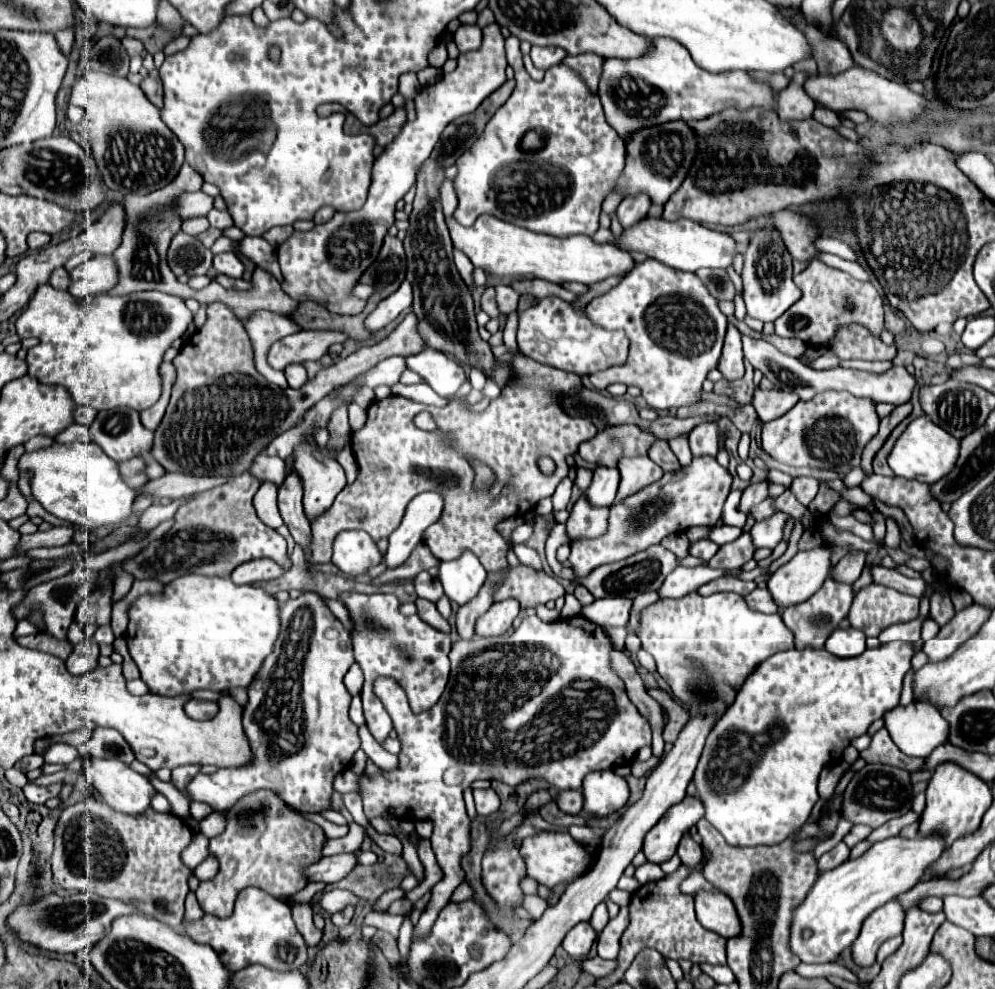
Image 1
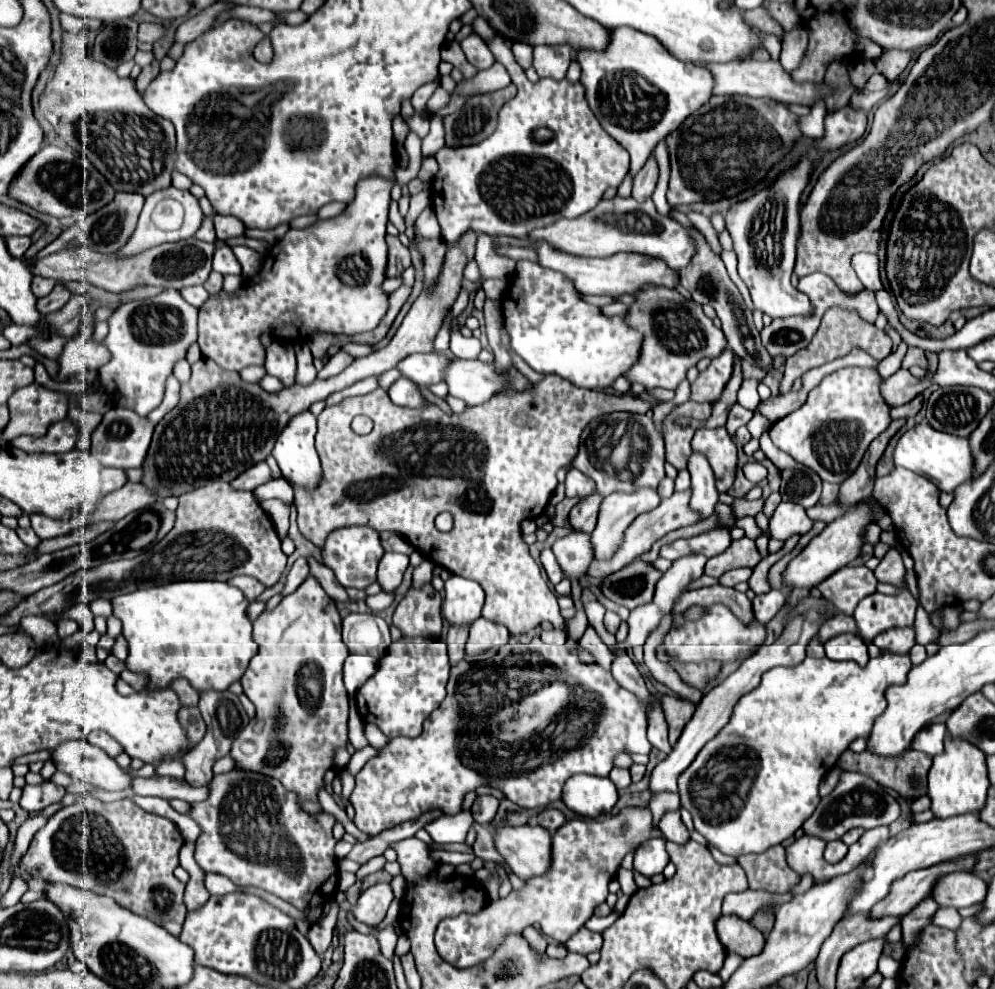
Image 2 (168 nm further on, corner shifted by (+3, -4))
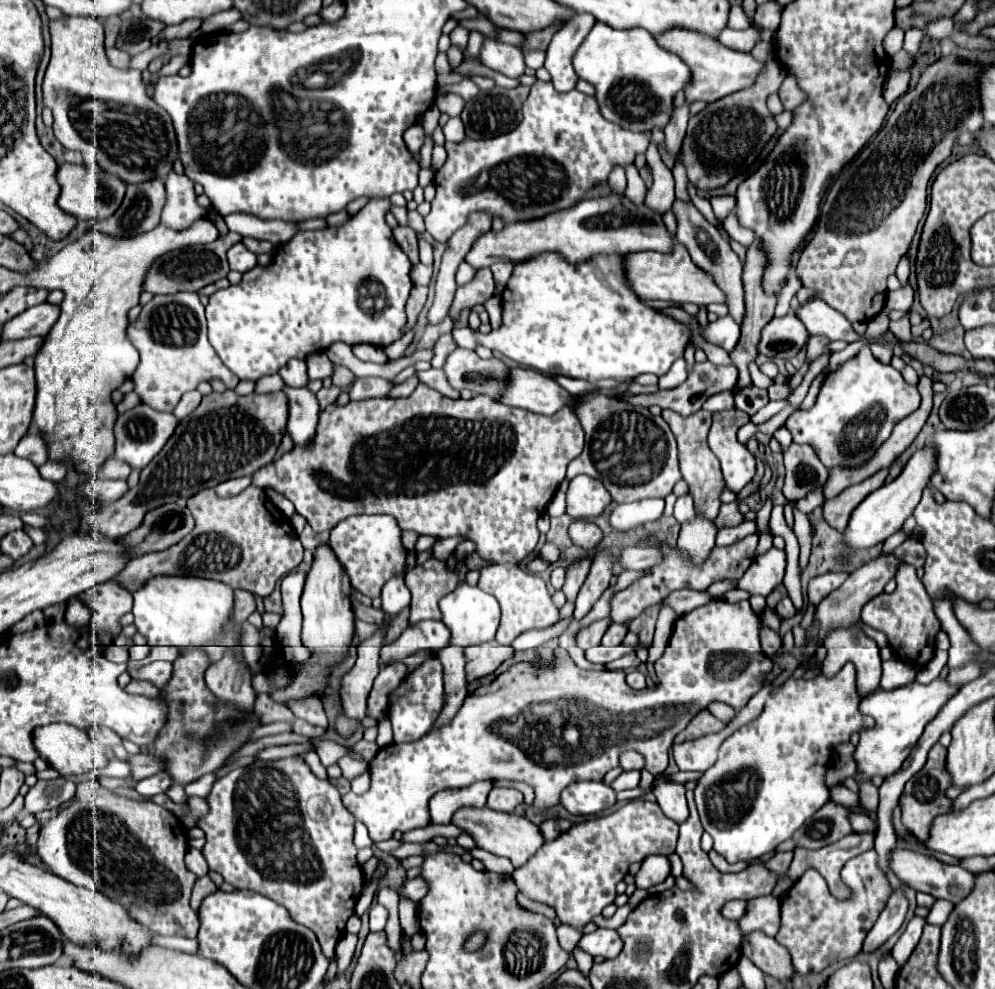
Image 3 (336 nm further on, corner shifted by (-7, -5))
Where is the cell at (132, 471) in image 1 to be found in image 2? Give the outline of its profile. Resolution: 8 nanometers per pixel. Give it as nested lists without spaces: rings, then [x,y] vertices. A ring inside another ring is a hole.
[[[103,469],[101,479],[103,479],[103,483],[101,483],[103,493],[111,493],[111,491],[115,491],[121,485],[127,483],[127,477],[125,477],[123,469]]]

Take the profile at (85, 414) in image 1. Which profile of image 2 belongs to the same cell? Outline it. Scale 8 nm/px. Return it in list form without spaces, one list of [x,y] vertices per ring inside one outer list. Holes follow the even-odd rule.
[[[65,419],[49,427],[47,435],[43,437],[17,437],[11,441],[13,447],[29,453],[61,453],[61,451],[71,451],[77,443],[77,427],[73,421]]]

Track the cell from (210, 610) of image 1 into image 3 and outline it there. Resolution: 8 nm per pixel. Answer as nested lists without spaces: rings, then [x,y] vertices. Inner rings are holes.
[[[157,576],[133,594],[133,616],[137,632],[147,638],[149,646],[175,646],[185,650],[205,650],[209,664],[219,662],[227,650],[235,654],[237,662],[247,664],[241,646],[241,632],[233,622],[235,592],[223,582],[207,578],[185,576]]]

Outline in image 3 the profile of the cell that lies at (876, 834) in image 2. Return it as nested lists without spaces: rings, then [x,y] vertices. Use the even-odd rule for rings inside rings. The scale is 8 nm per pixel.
[[[869,850],[867,854],[867,880],[857,880],[859,870],[843,870],[843,882],[851,890],[851,898],[839,900],[831,896],[825,878],[815,868],[809,868],[781,898],[781,930],[775,940],[789,950],[797,972],[821,972],[823,968],[831,966],[833,960],[839,962],[855,958],[861,952],[863,940],[879,916],[879,908],[883,908],[883,900],[887,900],[889,888],[887,876],[879,876],[875,850]]]

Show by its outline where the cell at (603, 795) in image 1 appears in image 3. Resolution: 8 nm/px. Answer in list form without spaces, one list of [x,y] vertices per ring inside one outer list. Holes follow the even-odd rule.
[[[575,782],[561,792],[561,804],[571,814],[593,816],[617,802],[615,790],[605,782]]]

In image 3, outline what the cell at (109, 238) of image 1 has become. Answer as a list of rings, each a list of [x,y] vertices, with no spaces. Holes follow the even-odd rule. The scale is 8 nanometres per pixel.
[[[161,180],[127,186],[127,194],[113,216],[95,222],[95,230],[113,238],[133,238],[153,230],[159,224],[159,212],[165,204]]]

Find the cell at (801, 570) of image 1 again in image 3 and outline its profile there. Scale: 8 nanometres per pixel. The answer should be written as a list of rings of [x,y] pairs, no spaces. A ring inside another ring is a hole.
[[[925,446],[923,450],[917,450],[911,460],[905,464],[903,472],[889,484],[883,484],[875,492],[871,492],[851,514],[847,532],[843,532],[843,544],[853,550],[865,550],[875,544],[885,542],[891,534],[895,534],[903,522],[913,514],[915,504],[921,500],[923,488],[929,484],[931,478],[931,446]]]

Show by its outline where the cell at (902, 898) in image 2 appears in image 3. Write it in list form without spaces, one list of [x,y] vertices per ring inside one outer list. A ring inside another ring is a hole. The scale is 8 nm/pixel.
[[[893,888],[885,908],[881,910],[877,922],[873,924],[873,928],[869,930],[869,934],[865,938],[863,950],[871,952],[871,950],[879,948],[881,944],[885,944],[903,926],[907,910],[909,910],[909,900],[907,900],[905,892],[899,888]]]

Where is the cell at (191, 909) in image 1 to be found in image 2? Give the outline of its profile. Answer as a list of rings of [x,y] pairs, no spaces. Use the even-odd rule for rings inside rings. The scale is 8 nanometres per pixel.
[[[183,849],[179,859],[181,859],[181,867],[191,875],[187,881],[187,889],[185,889],[185,907],[189,911],[195,911],[197,907],[205,903],[205,899],[209,899],[209,891],[203,885],[205,871],[195,863],[191,849]]]

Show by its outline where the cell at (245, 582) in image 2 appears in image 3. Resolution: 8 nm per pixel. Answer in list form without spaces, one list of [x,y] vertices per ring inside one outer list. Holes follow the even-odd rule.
[[[235,590],[235,622],[245,622],[249,614],[255,612],[255,608],[255,594],[247,590]]]

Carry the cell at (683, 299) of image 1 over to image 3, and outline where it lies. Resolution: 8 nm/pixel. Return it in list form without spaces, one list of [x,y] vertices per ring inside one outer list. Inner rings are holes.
[[[723,316],[717,322],[709,322],[707,326],[699,326],[699,330],[705,342],[721,346],[727,352],[731,352],[737,346],[739,334],[741,334],[739,324],[735,324],[735,320],[731,320],[729,316]]]

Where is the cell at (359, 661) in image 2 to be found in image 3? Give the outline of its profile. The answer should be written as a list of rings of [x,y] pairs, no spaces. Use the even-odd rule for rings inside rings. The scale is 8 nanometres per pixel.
[[[425,620],[417,626],[409,626],[393,644],[387,644],[381,648],[381,660],[379,666],[387,666],[391,660],[407,658],[419,650],[441,650],[449,646],[451,632],[443,622],[437,620]]]

